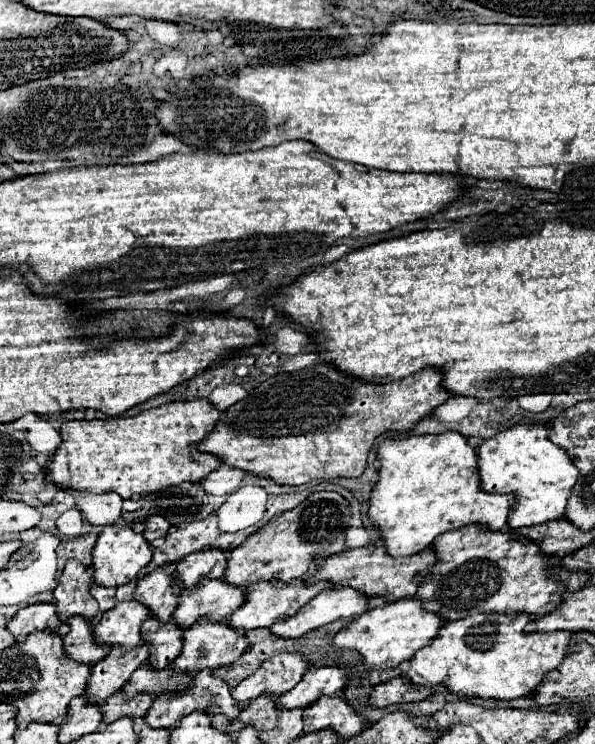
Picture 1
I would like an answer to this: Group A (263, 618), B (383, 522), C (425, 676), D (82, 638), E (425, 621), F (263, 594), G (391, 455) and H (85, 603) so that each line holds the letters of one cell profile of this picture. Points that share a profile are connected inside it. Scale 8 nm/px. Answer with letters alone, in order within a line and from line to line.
A F
B G
C
D
E
H

